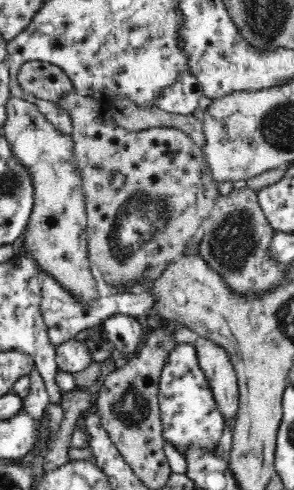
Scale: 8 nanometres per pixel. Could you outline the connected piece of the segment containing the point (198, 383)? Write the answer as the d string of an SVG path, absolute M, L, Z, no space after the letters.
M177 344L171 350L161 372L157 397L163 437L171 439L181 452L186 443L216 448L224 429L224 412L218 408L218 397L214 396L214 387L210 387L210 380L202 370L194 344Z

